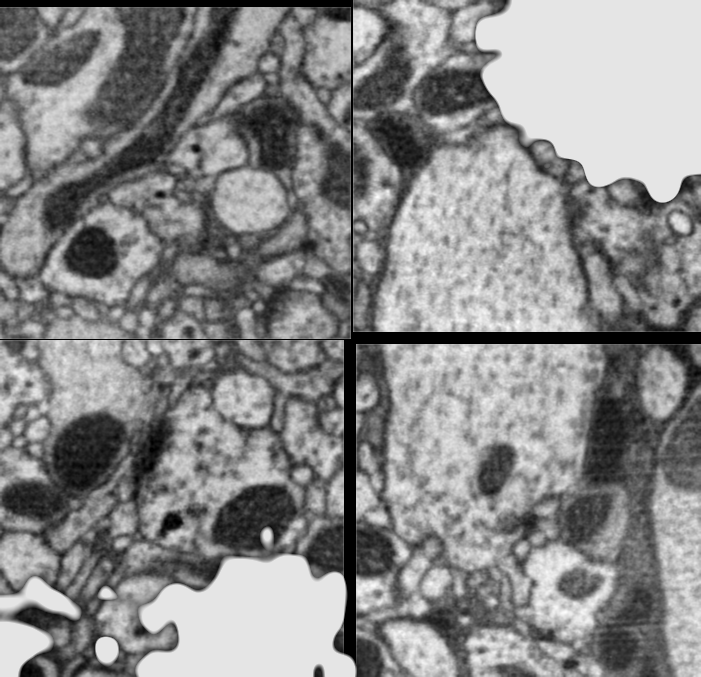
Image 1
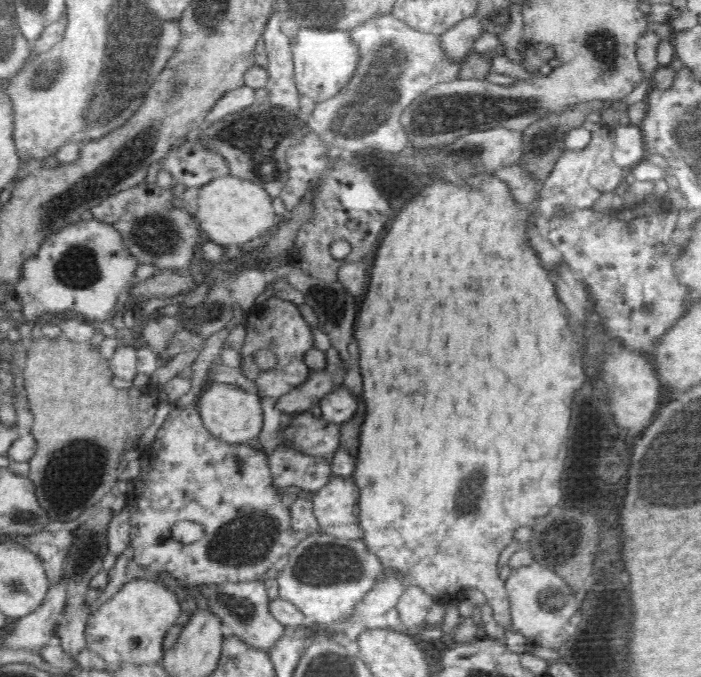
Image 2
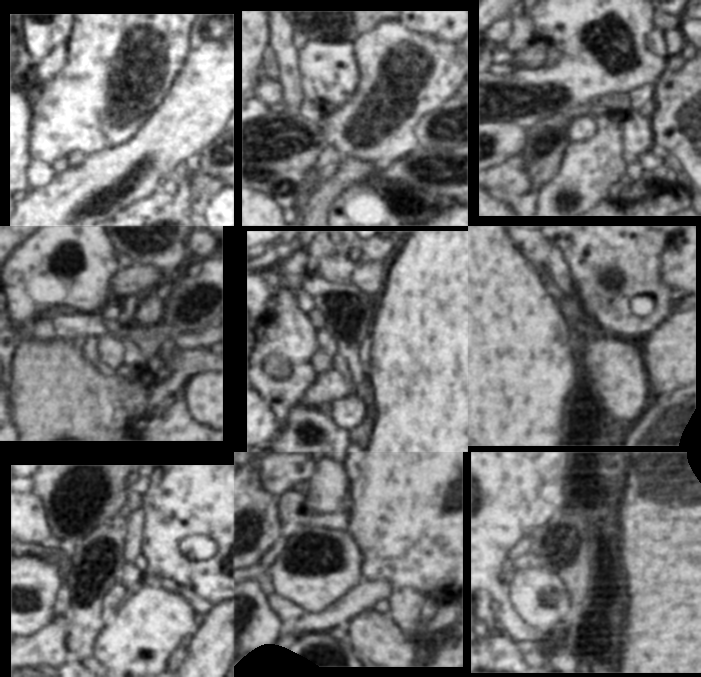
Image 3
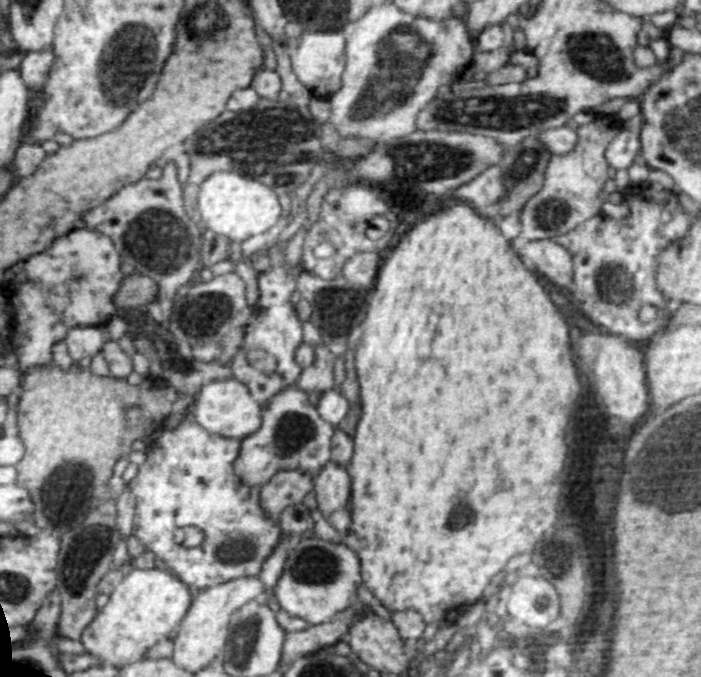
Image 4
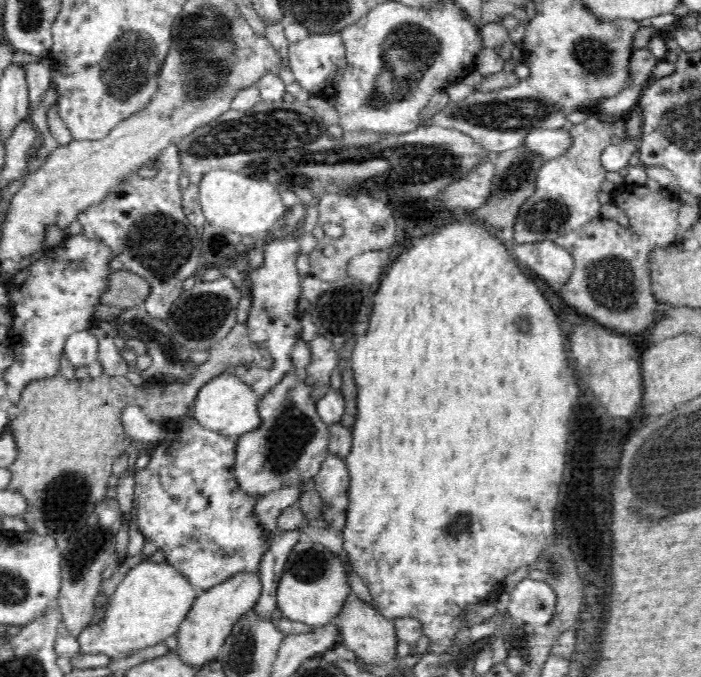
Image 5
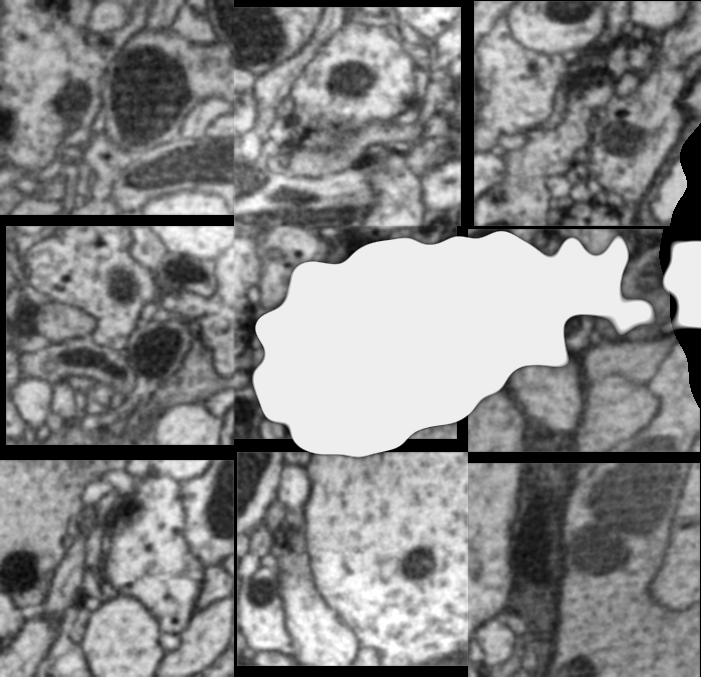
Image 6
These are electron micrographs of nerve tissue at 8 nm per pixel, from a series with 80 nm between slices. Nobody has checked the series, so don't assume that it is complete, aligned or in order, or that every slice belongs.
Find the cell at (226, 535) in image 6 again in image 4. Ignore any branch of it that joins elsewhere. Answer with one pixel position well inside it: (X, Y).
(294, 438)

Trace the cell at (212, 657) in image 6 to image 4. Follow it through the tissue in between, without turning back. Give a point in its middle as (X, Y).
(203, 635)

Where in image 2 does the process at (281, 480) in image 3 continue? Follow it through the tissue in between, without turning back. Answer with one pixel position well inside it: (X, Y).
(289, 469)

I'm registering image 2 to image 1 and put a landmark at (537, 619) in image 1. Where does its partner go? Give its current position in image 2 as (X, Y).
(515, 632)

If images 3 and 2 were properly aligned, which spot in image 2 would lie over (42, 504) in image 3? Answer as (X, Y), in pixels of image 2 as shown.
(32, 491)

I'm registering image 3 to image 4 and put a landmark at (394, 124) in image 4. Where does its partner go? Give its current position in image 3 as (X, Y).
(402, 135)

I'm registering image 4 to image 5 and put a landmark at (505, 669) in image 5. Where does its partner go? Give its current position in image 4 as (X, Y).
(505, 669)

